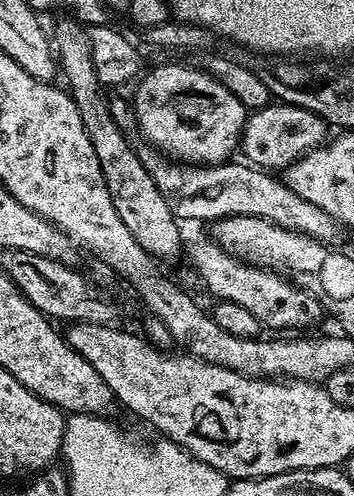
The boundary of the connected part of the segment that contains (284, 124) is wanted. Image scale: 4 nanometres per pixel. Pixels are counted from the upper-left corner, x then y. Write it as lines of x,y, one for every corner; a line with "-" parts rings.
270,104
261,110
251,111
244,119
244,133
240,135
239,149
251,165
269,172
281,172
295,167
305,154
323,146
329,137
329,123
314,112
301,106

